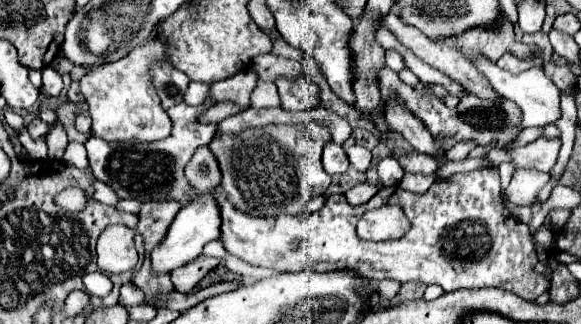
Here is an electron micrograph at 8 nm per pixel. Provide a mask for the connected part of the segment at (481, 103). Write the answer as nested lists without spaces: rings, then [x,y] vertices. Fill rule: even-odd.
[[[384,67],[384,69],[380,71],[378,83],[380,83],[380,91],[382,91],[382,101],[384,101],[384,105],[386,105],[386,99],[388,99],[392,93],[398,93],[398,95],[402,97],[404,105],[406,105],[410,111],[414,111],[414,115],[418,115],[418,117],[424,121],[424,125],[428,127],[428,131],[430,131],[434,137],[438,137],[438,135],[444,135],[444,137],[446,137],[446,141],[442,143],[442,149],[450,149],[450,147],[452,147],[456,141],[460,141],[460,139],[474,139],[478,145],[486,145],[486,143],[490,143],[490,141],[496,141],[498,147],[502,149],[504,145],[508,145],[508,143],[510,143],[512,139],[516,139],[516,135],[518,135],[516,125],[520,123],[520,115],[522,115],[522,113],[520,113],[518,105],[514,105],[512,101],[502,101],[502,105],[494,105],[492,101],[484,101],[484,99],[474,97],[472,93],[464,93],[464,95],[460,97],[458,107],[456,107],[456,109],[448,109],[448,107],[444,105],[444,101],[438,99],[436,95],[432,95],[432,93],[418,93],[416,89],[410,89],[408,85],[404,85],[404,83],[398,79],[398,75],[396,75],[392,69],[388,69],[388,67]]]

